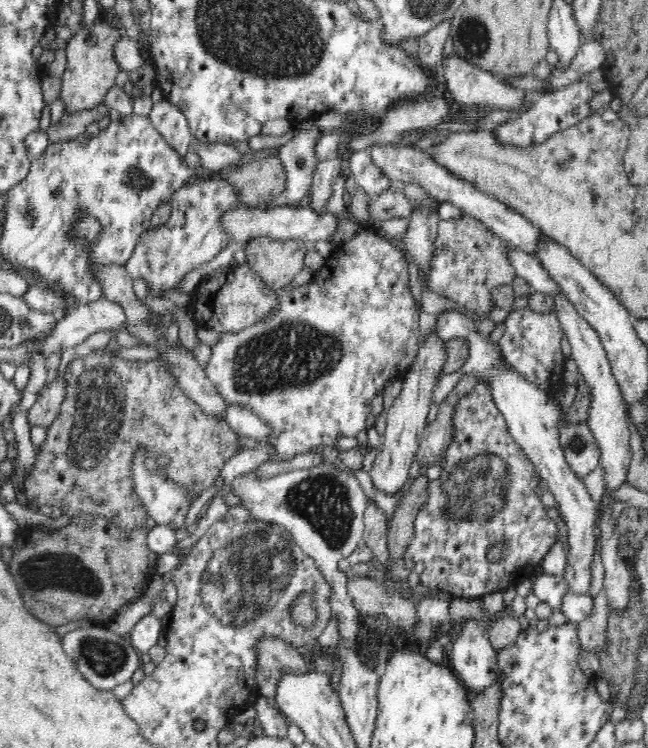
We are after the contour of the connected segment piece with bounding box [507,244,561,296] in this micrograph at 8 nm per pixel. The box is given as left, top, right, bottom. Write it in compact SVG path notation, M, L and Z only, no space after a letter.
M509 244L507 249L509 250L507 256L514 267L515 276L525 278L534 292L544 292L551 296L560 292L560 285L550 277L550 273L546 272L546 269L542 268L536 256L528 255L512 244Z

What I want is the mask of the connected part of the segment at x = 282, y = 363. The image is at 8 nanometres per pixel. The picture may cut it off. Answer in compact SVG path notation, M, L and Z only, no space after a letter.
M364 227L355 234L355 238L344 242L340 252L332 258L332 276L329 276L329 270L326 270L325 264L317 273L316 280L290 292L282 293L278 298L276 310L272 310L272 314L266 316L262 322L252 324L252 326L236 333L222 333L222 342L211 347L211 356L205 367L205 373L211 383L214 384L215 389L227 403L234 404L236 402L238 406L254 410L254 413L258 414L262 421L272 429L268 444L275 449L279 460L290 460L306 450L320 446L320 444L330 446L338 440L338 436L356 437L362 430L367 430L372 420L370 402L379 392L383 392L389 380L398 379L401 374L406 374L418 342L418 321L421 319L421 313L420 310L416 309L410 285L408 285L408 259L406 259L405 252L384 238L383 233Z

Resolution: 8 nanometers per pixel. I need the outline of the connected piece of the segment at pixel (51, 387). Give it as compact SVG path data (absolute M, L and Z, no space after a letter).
M61 373L56 380L48 382L37 394L35 403L27 412L27 426L43 426L46 430L52 426L54 419L61 413L64 379Z

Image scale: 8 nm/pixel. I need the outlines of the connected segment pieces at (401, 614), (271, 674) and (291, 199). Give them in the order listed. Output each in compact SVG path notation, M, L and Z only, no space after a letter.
M358 575L348 580L348 594L353 606L364 617L385 616L400 630L409 633L418 621L415 602L397 595L390 595L382 584L372 578Z
M262 637L256 644L256 682L258 692L274 699L276 683L284 671L298 675L311 672L309 663L292 650L288 642L278 637Z
M306 121L302 123L292 124L294 131L294 138L290 140L285 146L280 147L280 159L282 164L285 164L286 172L289 172L289 180L286 182L285 190L282 191L278 198L282 202L290 204L303 204L307 192L311 190L313 177L319 164L316 161L316 146L320 136L320 128L315 124L315 121Z

